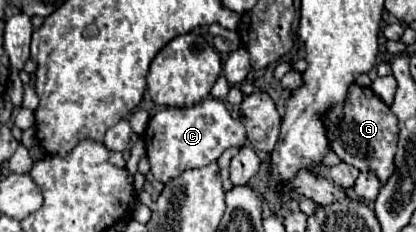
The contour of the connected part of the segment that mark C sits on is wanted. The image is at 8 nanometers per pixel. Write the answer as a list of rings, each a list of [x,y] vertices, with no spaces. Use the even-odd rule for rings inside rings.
[[[205,98],[189,108],[159,110],[149,122],[151,124],[147,124],[143,142],[151,164],[151,174],[159,182],[177,178],[189,168],[199,168],[217,162],[227,148],[245,144],[245,128],[239,120],[231,118],[231,112],[227,110],[225,102],[217,98]]]

